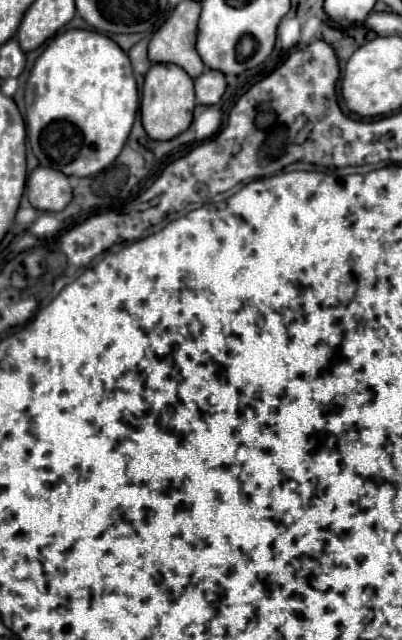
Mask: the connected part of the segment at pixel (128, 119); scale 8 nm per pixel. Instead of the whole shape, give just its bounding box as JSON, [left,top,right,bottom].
[25,30,139,176]

